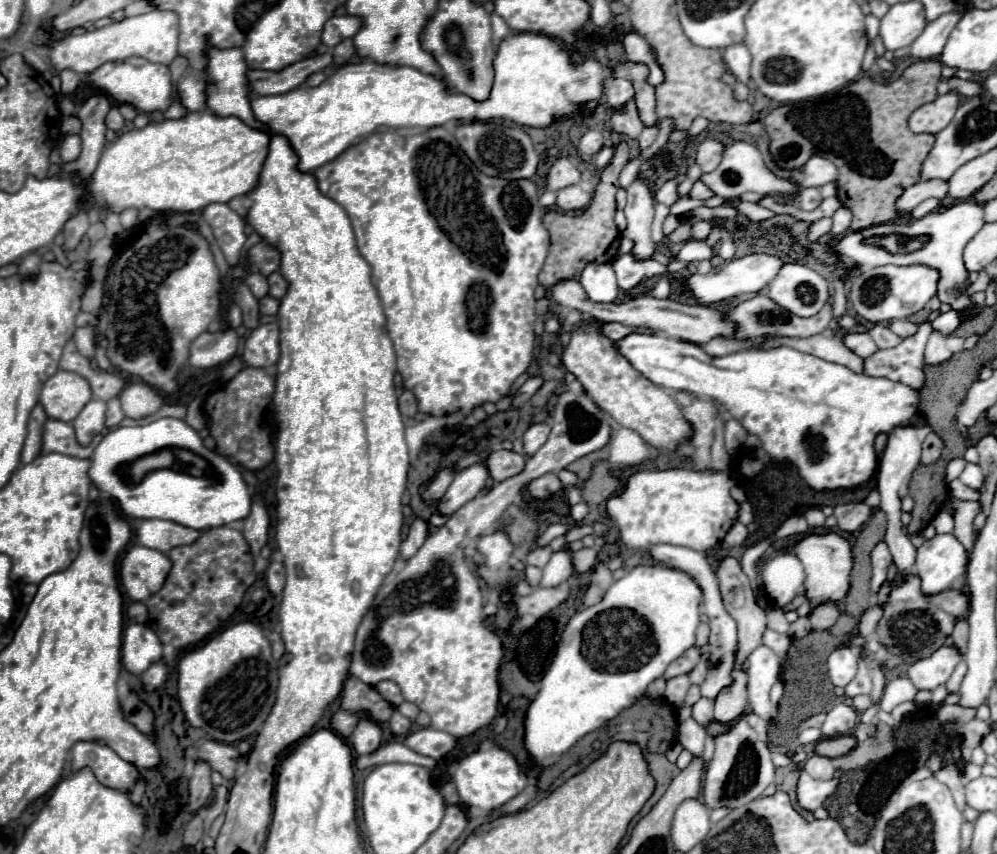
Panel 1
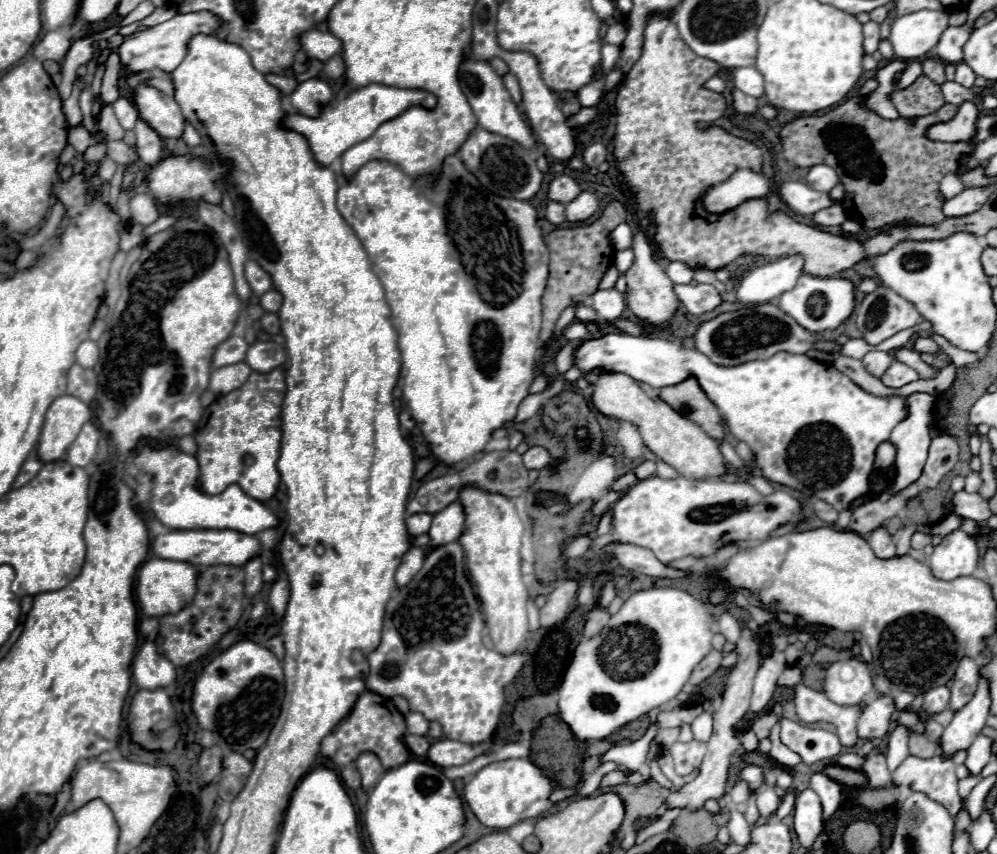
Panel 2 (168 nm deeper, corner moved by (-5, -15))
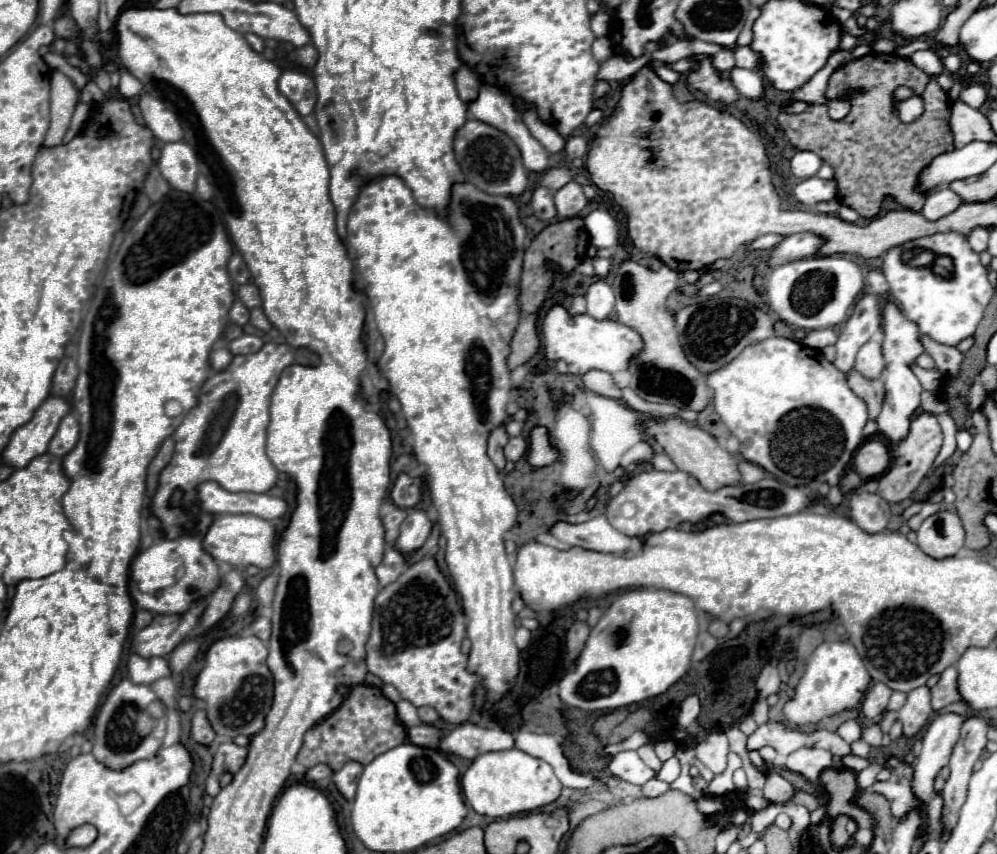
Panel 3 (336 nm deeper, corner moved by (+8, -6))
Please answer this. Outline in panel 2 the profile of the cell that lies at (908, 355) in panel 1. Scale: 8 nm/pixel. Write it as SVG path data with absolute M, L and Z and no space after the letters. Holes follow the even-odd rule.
M894 361L892 367L882 377L882 381L888 387L902 387L902 385L906 385L910 381L916 381L916 379L920 379L920 375L912 367L908 367L908 365L900 363L900 361Z

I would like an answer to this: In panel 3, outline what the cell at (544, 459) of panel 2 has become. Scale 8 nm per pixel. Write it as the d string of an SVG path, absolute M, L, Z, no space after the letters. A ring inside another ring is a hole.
M523 436L509 438L509 442L505 446L505 458L511 460L511 462L517 462L527 454L527 448L529 448L529 444L527 444L527 440Z

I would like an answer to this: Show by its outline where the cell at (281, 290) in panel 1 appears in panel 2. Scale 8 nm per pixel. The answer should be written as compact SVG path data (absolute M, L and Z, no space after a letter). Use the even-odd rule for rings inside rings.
M268 291L268 293L264 293L262 297L260 297L260 307L266 311L266 313L278 313L278 309L280 309L280 305L282 305L282 295L278 293L278 291Z

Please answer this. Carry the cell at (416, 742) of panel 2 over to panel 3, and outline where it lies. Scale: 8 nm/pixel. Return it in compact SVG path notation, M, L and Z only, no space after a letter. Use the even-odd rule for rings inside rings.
M419 724L419 726L413 726L413 728L407 728L407 738L409 738L411 744L425 746L425 748L437 748L441 732L433 726Z

